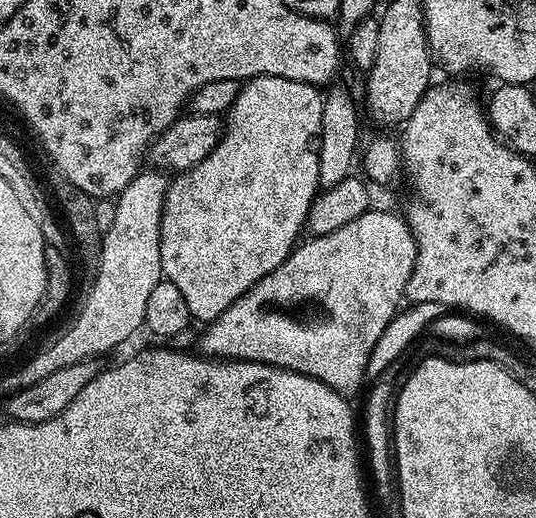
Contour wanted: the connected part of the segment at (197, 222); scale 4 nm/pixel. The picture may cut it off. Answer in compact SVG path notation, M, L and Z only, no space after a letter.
M250 78L225 114L223 137L217 147L197 167L186 169L168 184L161 215L163 277L181 291L196 322L217 319L249 287L281 267L300 240L309 207L320 192L317 167L323 99L316 86L297 79Z

